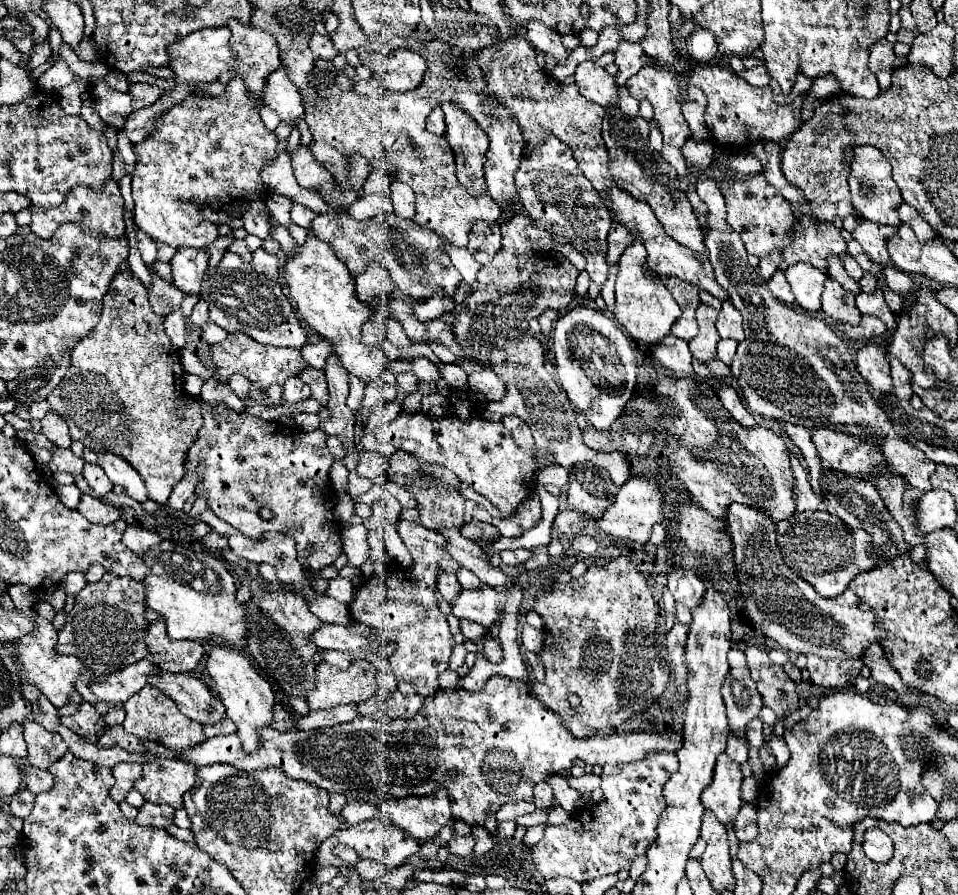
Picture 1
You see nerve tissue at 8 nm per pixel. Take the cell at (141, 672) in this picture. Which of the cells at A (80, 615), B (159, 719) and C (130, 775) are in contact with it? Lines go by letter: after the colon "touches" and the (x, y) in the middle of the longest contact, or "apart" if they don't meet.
A: touches (127, 666)
B: touches (136, 691)
C: apart

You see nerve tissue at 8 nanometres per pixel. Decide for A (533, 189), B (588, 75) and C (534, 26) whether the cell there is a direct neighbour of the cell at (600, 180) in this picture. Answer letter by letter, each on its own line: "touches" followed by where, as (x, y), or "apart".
A: touches (574, 158)
B: touches (586, 97)
C: touches (530, 43)

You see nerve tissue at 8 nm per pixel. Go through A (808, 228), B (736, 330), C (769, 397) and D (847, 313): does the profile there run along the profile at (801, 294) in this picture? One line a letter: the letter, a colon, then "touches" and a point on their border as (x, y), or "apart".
A: touches (806, 262)
B: apart
C: touches (803, 308)
D: touches (821, 292)

